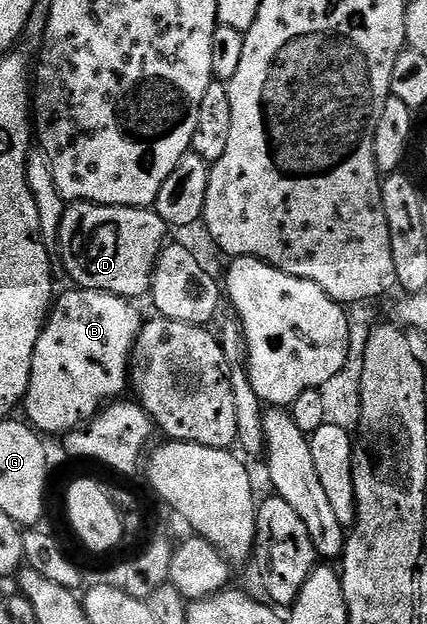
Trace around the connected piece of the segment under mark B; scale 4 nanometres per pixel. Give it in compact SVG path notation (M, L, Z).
M72 289L73 291L65 291L56 296L55 302L45 320L45 326L41 329L41 336L35 345L35 353L31 361L31 377L27 385L27 393L23 400L23 411L25 407L24 418L38 432L44 433L46 436L58 435L64 436L70 431L77 430L78 427L89 422L102 407L106 406L107 401L116 400L118 397L124 396L125 386L128 388L131 383L131 360L133 357L133 347L137 344L137 335L141 332L143 326L143 318L136 311L134 304L130 300L124 299L122 295L112 295L110 291L87 291L84 289Z

